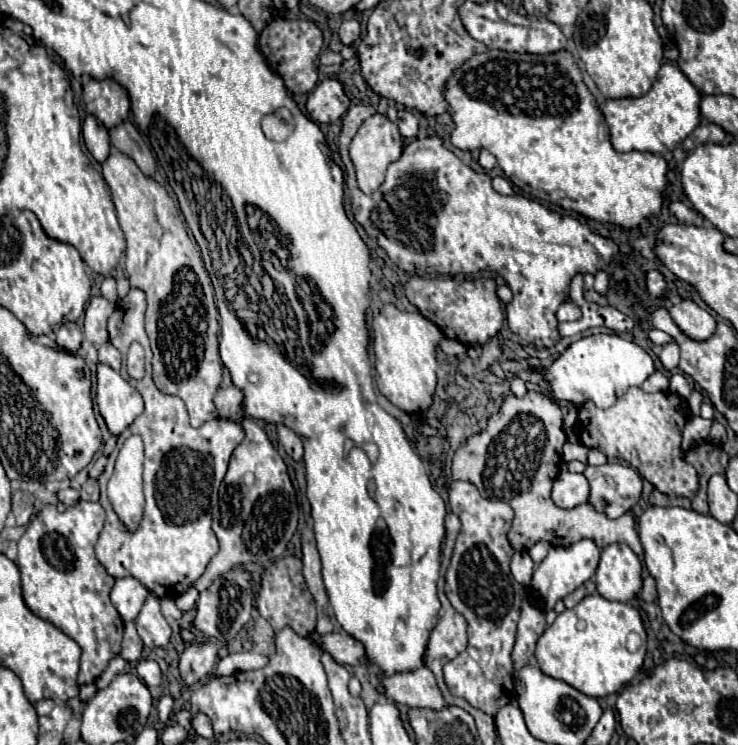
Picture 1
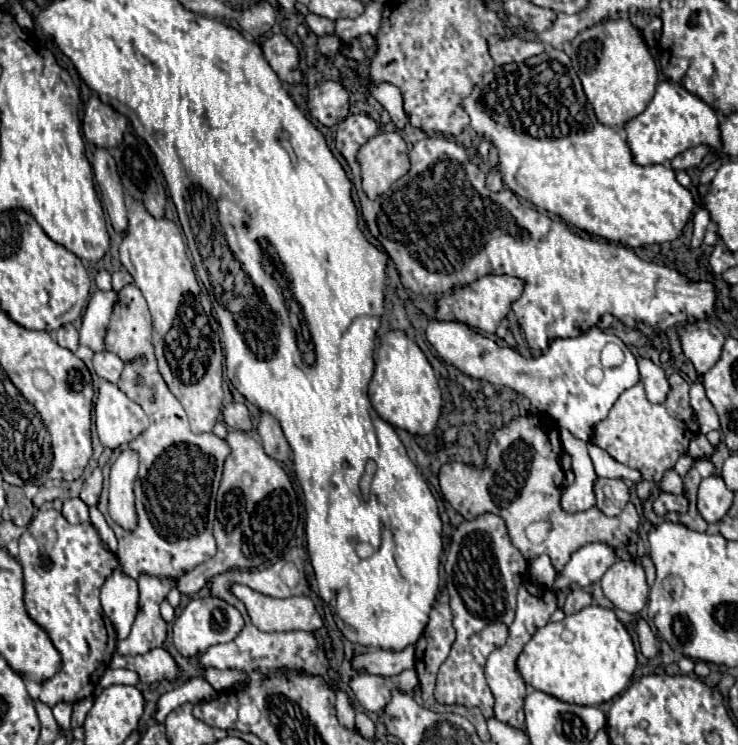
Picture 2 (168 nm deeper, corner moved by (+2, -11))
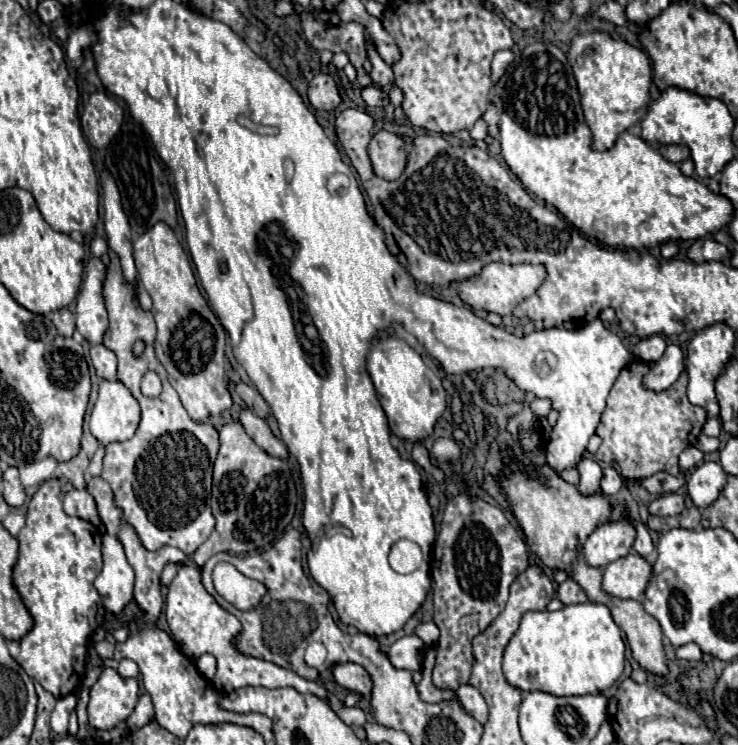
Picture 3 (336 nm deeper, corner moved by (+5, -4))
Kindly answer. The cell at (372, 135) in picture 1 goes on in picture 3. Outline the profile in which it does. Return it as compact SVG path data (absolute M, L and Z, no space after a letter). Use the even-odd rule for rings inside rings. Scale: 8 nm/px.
M384 129L372 137L368 145L368 155L372 161L374 173L388 181L394 181L396 177L400 177L400 173L406 167L404 139Z

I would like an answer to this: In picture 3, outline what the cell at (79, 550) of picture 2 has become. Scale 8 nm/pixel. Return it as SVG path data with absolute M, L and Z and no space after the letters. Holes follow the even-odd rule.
M58 479L46 481L32 497L26 513L26 525L16 537L20 543L20 551L12 577L18 593L22 595L26 609L34 617L32 631L26 637L22 637L18 643L20 645L18 663L32 679L36 679L54 697L66 697L68 693L72 693L72 689L78 683L82 683L86 675L88 647L92 635L104 623L104 615L106 615L102 599L92 585L102 569L102 533L92 523L66 515L62 509L62 497L64 495L60 491Z

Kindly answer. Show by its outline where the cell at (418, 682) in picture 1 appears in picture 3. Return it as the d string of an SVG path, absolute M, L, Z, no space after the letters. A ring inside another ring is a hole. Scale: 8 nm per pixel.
M340 663L334 667L334 679L338 685L346 687L348 691L360 693L362 697L370 697L372 693L372 679L364 667L356 663Z

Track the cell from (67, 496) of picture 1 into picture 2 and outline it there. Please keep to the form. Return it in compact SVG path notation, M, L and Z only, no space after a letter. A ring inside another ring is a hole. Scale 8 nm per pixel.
M69 498L69 500L63 502L63 516L71 524L79 524L79 522L87 522L89 520L87 506L79 498Z

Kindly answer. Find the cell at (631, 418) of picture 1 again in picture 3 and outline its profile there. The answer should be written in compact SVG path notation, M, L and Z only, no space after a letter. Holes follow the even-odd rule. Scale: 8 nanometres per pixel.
M632 361L626 369L622 369L618 381L608 395L608 405L596 429L596 435L602 439L596 457L600 461L616 463L620 473L632 481L650 477L658 471L680 475L678 455L692 445L692 433L696 431L698 437L706 421L706 411L692 405L686 397L686 371L682 371L676 383L664 393L654 393L642 387L642 375L646 371L648 363L642 361Z

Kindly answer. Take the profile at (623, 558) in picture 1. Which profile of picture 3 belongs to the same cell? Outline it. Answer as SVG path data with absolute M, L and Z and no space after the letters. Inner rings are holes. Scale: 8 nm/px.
M628 553L626 557L610 563L602 575L604 593L618 599L638 599L644 593L652 575L652 567L638 553Z

